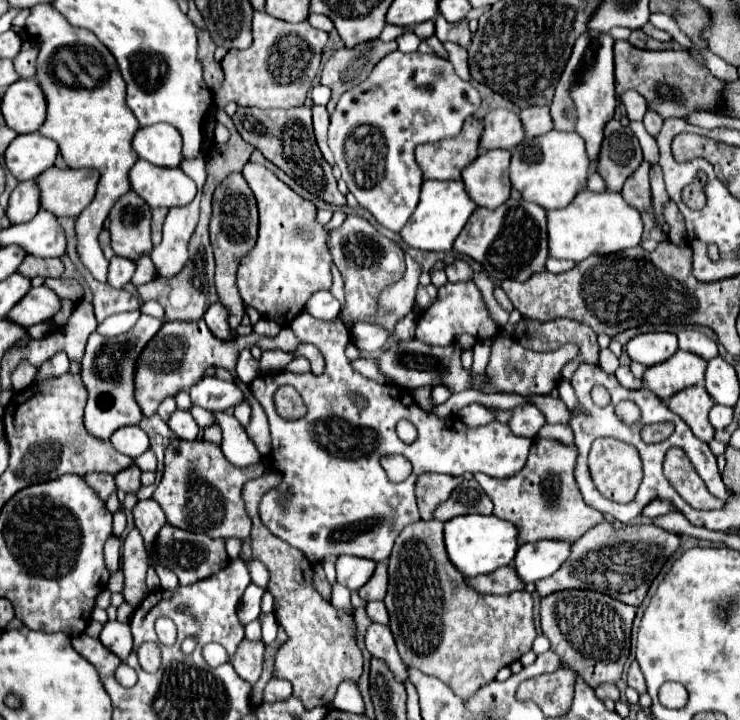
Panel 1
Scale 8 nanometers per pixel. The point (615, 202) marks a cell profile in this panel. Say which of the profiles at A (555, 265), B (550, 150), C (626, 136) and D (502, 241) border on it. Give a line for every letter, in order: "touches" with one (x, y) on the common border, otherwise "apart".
A: touches (562, 259)
B: touches (568, 203)
C: touches (613, 191)
D: touches (548, 233)

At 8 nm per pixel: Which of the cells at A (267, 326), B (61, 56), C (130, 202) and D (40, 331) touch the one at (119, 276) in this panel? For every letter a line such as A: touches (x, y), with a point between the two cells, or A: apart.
A: apart
B: touches (107, 271)
C: touches (124, 257)
D: apart

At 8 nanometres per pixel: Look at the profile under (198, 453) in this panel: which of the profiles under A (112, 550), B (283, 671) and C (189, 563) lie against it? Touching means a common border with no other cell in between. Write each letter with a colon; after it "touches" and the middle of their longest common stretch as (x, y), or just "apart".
A: apart
B: touches (244, 503)
C: touches (194, 531)

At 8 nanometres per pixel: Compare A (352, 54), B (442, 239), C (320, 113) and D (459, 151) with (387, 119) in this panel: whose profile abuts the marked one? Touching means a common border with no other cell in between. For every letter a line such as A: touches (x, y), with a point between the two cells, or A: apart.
A: touches (362, 81)
B: touches (416, 206)
C: touches (327, 140)
D: touches (436, 141)

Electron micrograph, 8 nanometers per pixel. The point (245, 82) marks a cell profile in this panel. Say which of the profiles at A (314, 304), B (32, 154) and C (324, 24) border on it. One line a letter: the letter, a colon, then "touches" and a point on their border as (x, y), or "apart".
A: apart
B: apart
C: touches (317, 27)

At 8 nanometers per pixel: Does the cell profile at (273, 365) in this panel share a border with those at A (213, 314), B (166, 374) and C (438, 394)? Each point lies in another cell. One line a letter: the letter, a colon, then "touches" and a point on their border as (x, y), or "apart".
A: apart
B: touches (278, 349)
C: apart

